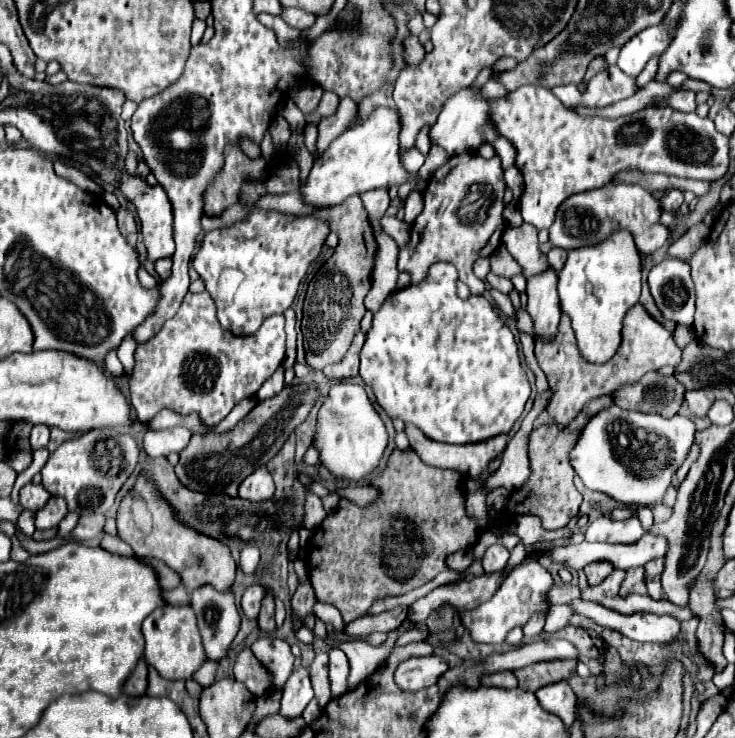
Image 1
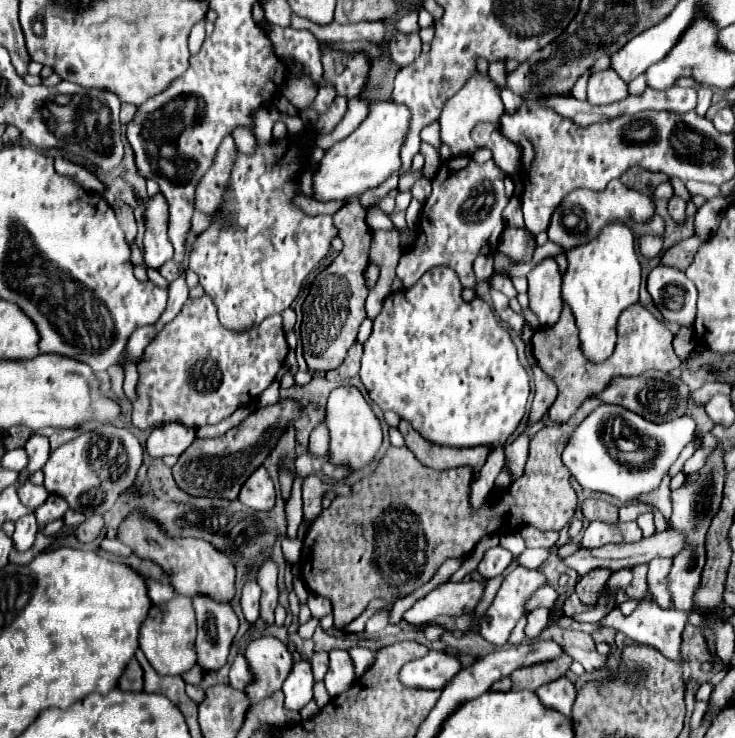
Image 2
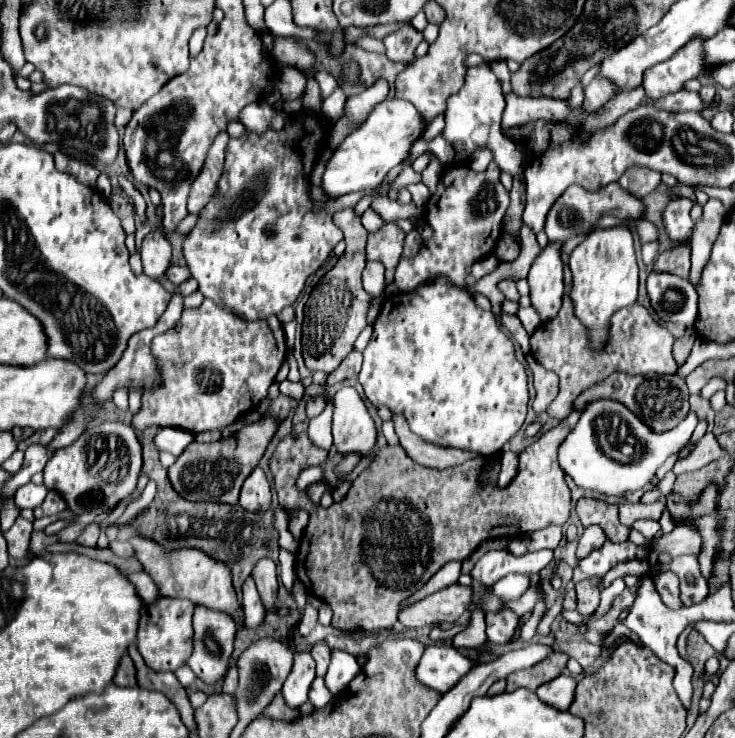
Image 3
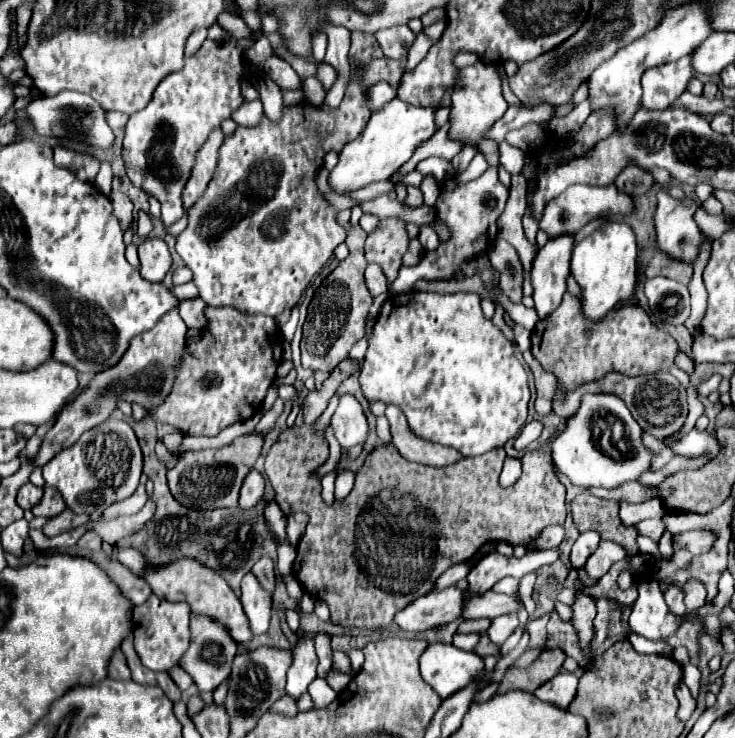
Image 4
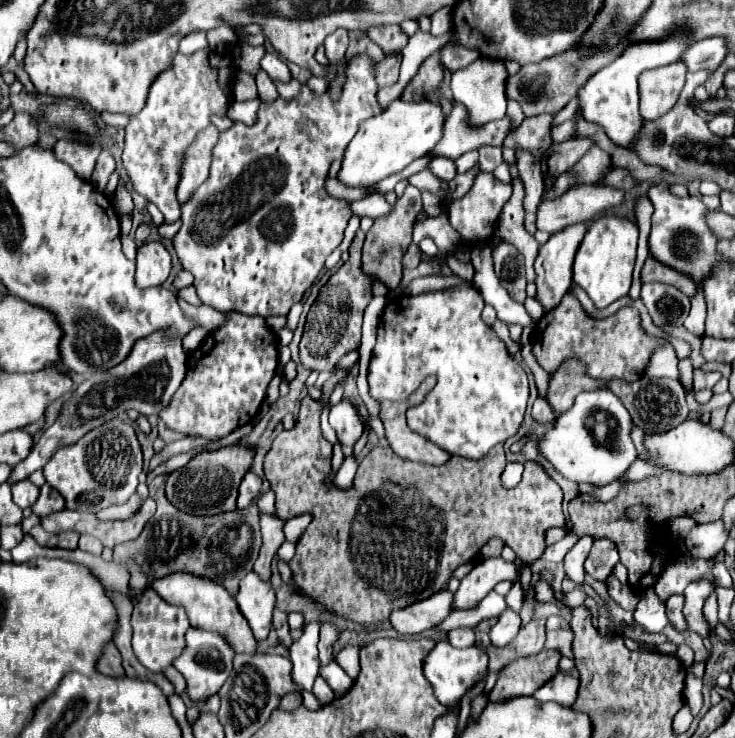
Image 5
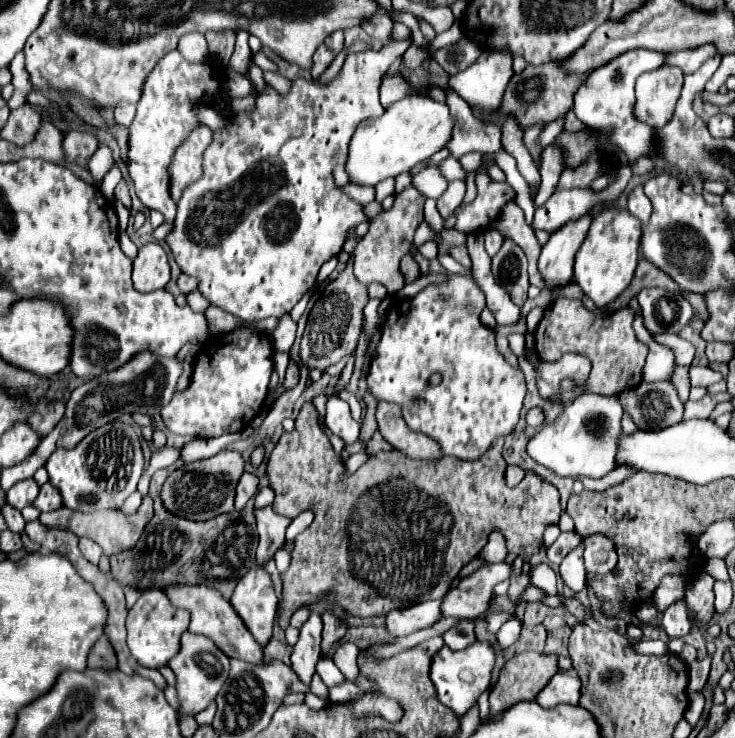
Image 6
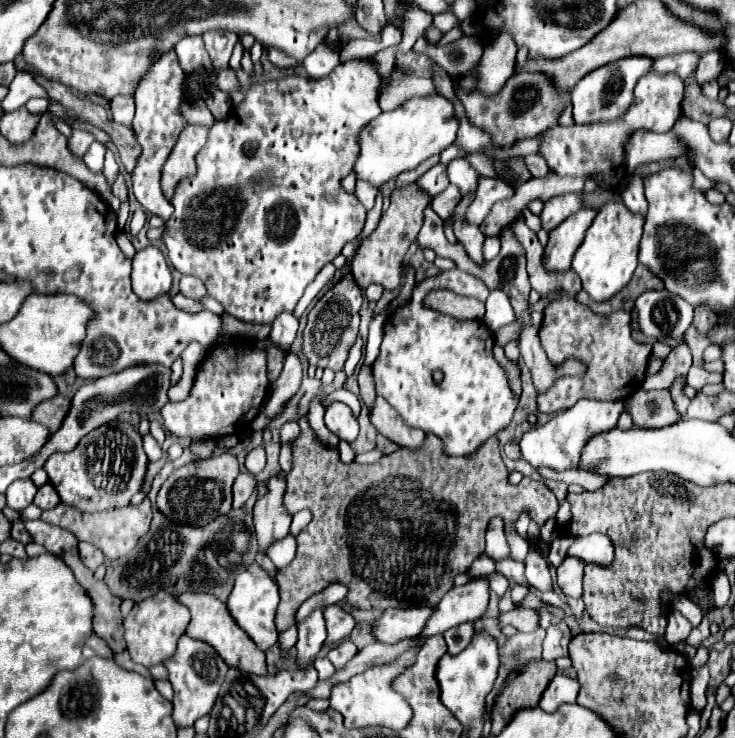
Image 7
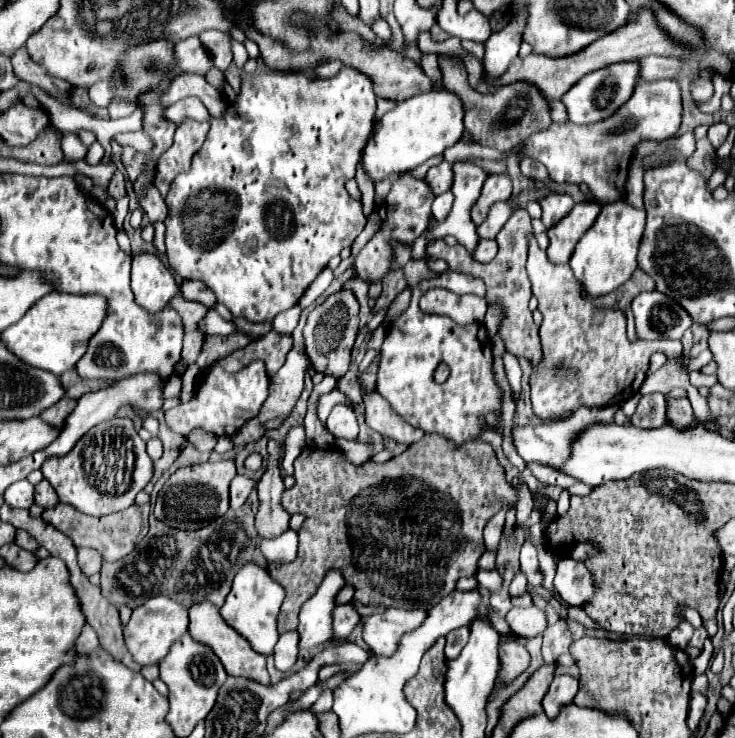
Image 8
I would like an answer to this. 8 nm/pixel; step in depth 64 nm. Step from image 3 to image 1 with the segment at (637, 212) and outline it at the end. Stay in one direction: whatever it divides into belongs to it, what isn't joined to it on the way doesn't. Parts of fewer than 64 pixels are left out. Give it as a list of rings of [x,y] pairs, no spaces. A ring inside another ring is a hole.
[[[610,182],[604,188],[580,192],[564,200],[550,228],[550,242],[558,248],[574,250],[574,248],[584,248],[584,246],[596,246],[608,240],[612,232],[616,230],[628,230],[634,236],[640,254],[652,254],[666,242],[670,234],[670,230],[662,226],[660,216],[662,216],[660,202],[648,190],[634,184]]]

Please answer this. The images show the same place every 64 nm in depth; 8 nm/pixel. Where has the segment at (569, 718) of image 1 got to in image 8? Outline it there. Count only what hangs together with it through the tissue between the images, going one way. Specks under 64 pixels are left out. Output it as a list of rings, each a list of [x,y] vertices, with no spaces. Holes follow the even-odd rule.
[[[556,676],[542,700],[542,706],[544,706],[544,712],[548,718],[554,718],[560,710],[562,704],[570,704],[574,700],[578,692],[578,680],[572,678],[572,676]]]

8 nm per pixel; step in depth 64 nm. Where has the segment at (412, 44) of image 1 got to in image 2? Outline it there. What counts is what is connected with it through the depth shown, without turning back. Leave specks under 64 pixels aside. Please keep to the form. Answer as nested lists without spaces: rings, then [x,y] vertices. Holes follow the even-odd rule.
[[[396,34],[396,38],[390,44],[392,60],[398,66],[412,64],[422,54],[422,42],[418,34]]]

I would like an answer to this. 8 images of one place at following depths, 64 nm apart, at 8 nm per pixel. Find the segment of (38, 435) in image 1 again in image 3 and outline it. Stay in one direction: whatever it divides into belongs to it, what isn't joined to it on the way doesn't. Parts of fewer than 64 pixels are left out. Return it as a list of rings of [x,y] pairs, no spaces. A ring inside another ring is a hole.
[[[30,444],[26,448],[26,458],[24,458],[24,466],[6,482],[2,494],[6,496],[14,496],[16,488],[20,488],[22,484],[28,484],[30,478],[36,474],[36,472],[42,472],[44,470],[44,464],[48,462],[48,446],[46,444]]]

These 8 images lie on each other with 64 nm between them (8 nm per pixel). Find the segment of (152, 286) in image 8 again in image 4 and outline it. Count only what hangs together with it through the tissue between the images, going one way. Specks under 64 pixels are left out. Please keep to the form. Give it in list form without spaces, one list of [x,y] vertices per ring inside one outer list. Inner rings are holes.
[[[150,238],[138,246],[140,274],[150,282],[162,282],[172,266],[172,258],[164,240]]]

